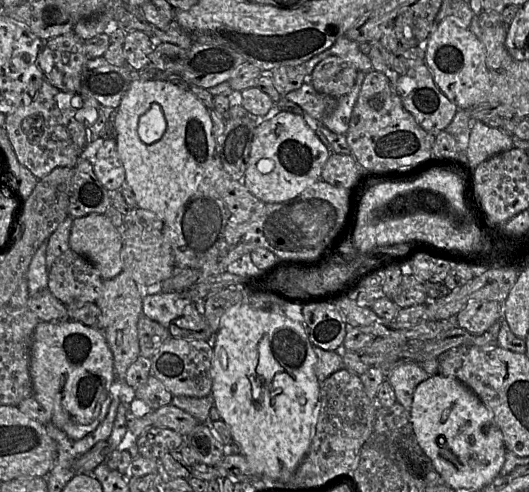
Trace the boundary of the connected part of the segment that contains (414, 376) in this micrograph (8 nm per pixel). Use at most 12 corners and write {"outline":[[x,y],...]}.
{"outline":[[417,363],[395,368],[386,380],[410,412],[414,391],[428,379]]}

